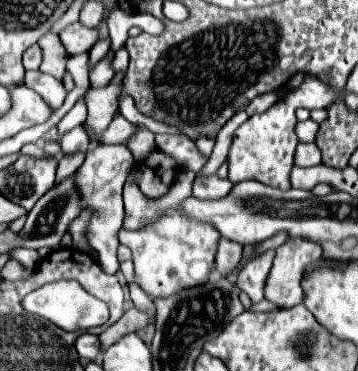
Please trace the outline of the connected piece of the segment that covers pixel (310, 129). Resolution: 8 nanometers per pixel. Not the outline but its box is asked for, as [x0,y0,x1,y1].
[296,120,318,142]

